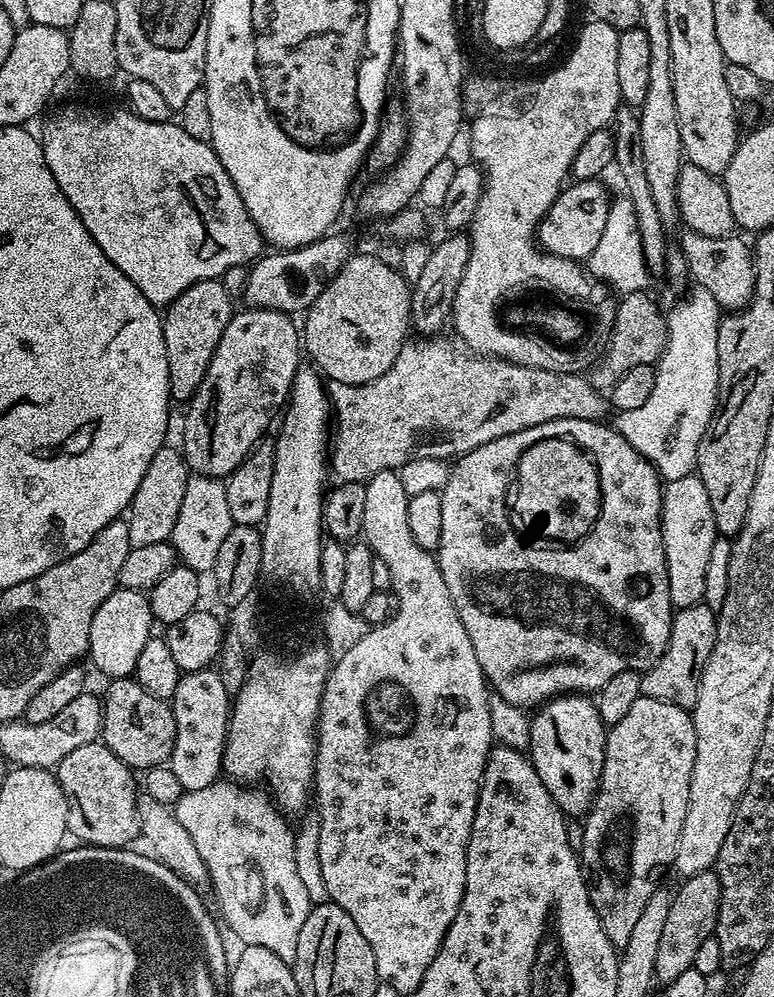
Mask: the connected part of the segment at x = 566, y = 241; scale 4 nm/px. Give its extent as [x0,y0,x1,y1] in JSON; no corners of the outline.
[538,179,610,262]

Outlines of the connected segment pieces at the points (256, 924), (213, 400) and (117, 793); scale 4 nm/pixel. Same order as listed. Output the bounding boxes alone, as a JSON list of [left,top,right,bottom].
[[174,778,314,962],[182,307,302,478],[54,742,140,848]]

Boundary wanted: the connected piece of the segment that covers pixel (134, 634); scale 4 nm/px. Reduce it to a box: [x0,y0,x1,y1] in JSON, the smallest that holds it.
[88,587,154,681]

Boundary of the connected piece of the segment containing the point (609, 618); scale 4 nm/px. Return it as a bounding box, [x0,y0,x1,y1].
[434,418,674,710]

